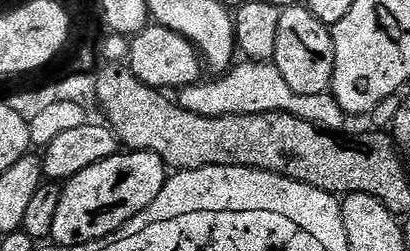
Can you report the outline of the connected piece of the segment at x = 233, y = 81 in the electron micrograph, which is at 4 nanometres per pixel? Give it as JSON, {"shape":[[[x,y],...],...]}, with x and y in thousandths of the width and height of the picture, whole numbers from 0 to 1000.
{"shape":[[[602,239],[588,251],[568,259],[527,327],[502,319],[437,355],[429,382],[434,422],[463,450],[488,454],[493,466],[612,462],[654,446],[693,446],[734,466],[749,454],[749,466],[778,506],[815,526],[832,522],[832,506],[844,478],[849,482],[846,450],[837,442],[824,398],[807,371],[727,382],[702,327],[693,323],[690,299],[666,251]]]}

